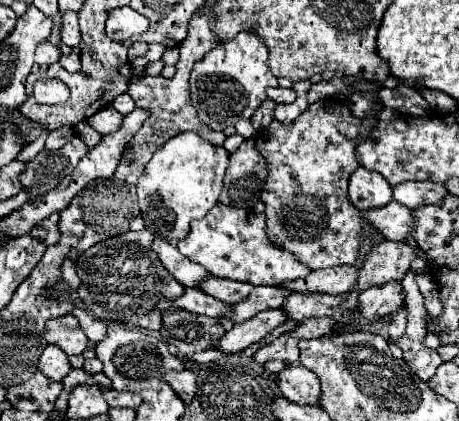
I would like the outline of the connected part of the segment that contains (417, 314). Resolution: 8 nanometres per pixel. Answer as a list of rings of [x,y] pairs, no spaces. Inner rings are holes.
[[[411,267],[403,279],[405,307],[407,307],[407,329],[397,341],[389,337],[389,343],[399,345],[403,351],[405,363],[413,369],[413,373],[419,379],[427,381],[437,371],[437,367],[443,363],[443,359],[437,355],[437,351],[427,349],[423,345],[423,339],[427,335],[427,323],[423,323],[423,315],[427,313],[427,309],[423,305],[423,295],[419,293],[419,287],[415,283],[417,273],[425,273],[425,271],[419,267]]]

